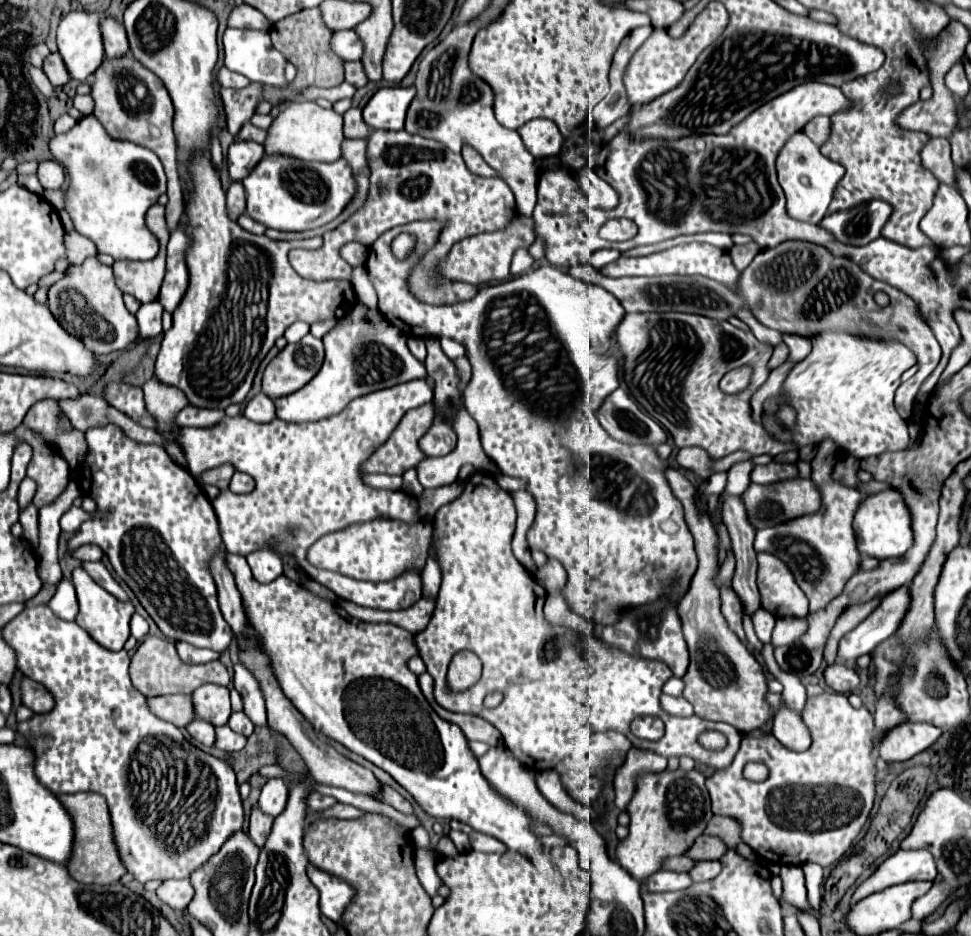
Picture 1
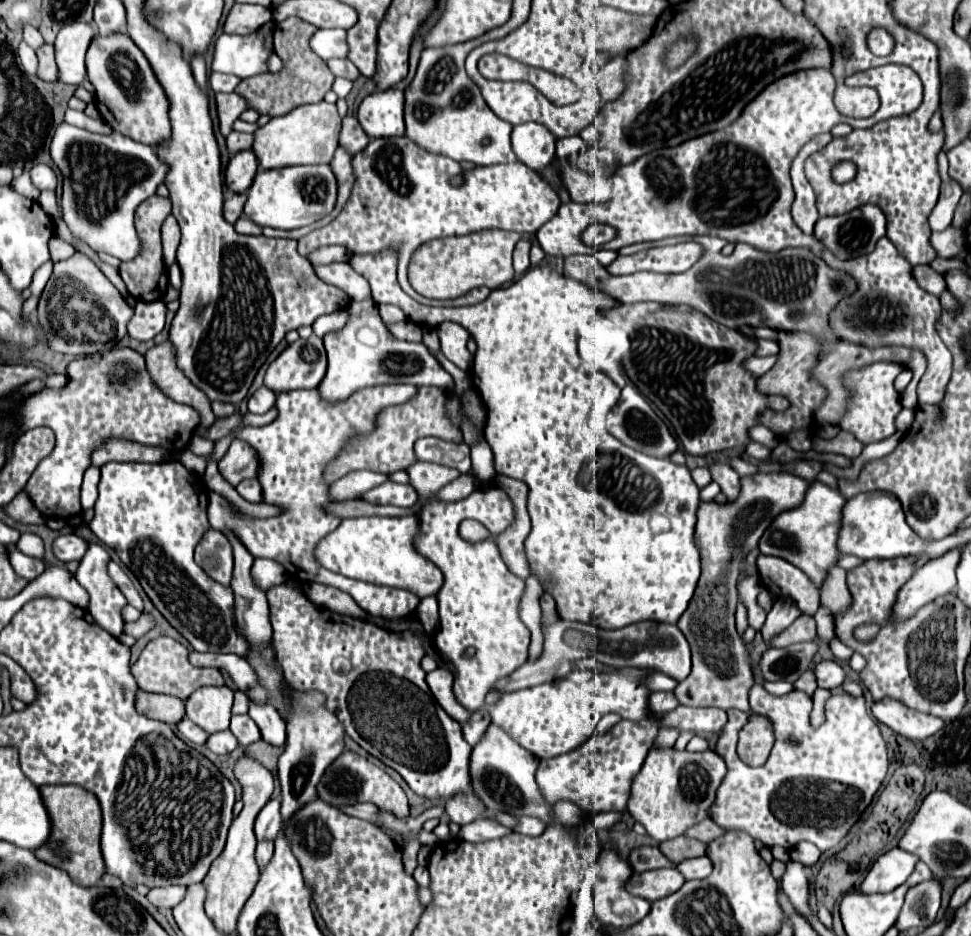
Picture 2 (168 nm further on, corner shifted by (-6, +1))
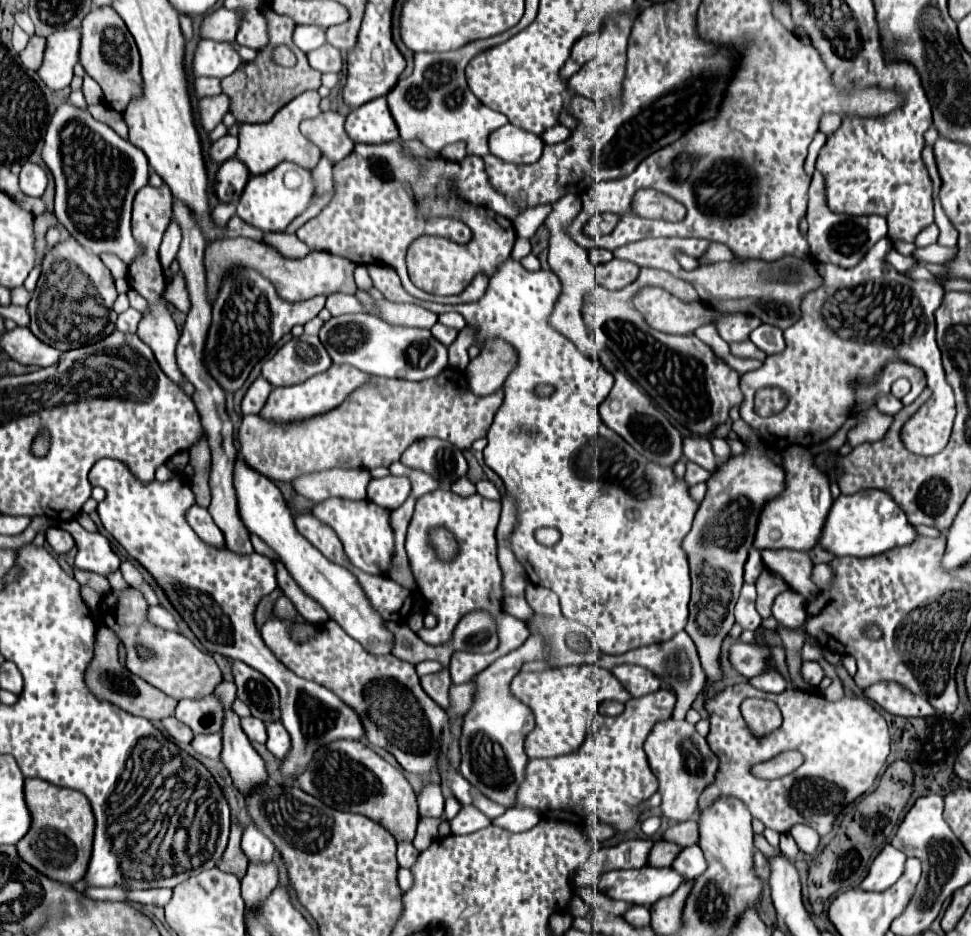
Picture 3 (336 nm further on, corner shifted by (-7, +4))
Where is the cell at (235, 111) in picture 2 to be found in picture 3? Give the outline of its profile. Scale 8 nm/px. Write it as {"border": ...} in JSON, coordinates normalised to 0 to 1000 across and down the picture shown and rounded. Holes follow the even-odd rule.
{"border":[[[232,100],[226,103],[217,103],[217,105],[209,105],[203,109],[201,113],[203,122],[205,122],[205,132],[211,141],[217,141],[234,122],[236,118],[236,105]]]}

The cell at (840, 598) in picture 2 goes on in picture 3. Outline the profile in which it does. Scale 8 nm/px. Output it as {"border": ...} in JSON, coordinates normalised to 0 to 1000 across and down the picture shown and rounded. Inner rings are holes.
{"border":[[[839,603],[835,618],[839,620],[839,626],[841,626],[843,630],[852,630],[854,624],[856,624],[858,611],[856,611],[856,607],[854,607],[852,603]]]}

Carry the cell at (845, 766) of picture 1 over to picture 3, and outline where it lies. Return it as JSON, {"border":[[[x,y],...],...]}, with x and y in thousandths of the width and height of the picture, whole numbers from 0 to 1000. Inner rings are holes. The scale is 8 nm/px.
{"border":[[[763,729],[726,746],[726,759],[732,769],[728,795],[740,810],[740,823],[736,835],[722,848],[720,863],[728,863],[740,850],[757,850],[769,859],[775,874],[782,874],[790,885],[800,889],[813,889],[815,882],[827,878],[846,893],[854,891],[862,870],[899,840],[916,808],[918,788],[913,771],[891,746],[870,744],[862,750],[854,750],[835,737],[792,741],[775,735],[771,729]],[[771,744],[800,750],[806,761],[806,774],[798,782],[778,786],[771,780],[761,759],[763,750]],[[811,801],[829,806],[829,816],[800,833],[782,833],[773,827],[773,818]]]}

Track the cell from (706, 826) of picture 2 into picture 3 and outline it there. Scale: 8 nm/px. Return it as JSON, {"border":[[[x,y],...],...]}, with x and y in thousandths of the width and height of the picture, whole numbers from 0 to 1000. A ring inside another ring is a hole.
{"border":[[[708,876],[708,878],[697,878],[693,882],[689,882],[683,891],[685,900],[695,900],[699,904],[714,904],[720,897],[720,882],[716,876]]]}

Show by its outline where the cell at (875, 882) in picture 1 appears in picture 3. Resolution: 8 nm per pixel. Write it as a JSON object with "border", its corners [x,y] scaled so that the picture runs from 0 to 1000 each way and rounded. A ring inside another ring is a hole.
{"border":[[[913,902],[903,912],[903,917],[899,919],[899,923],[895,927],[895,934],[887,942],[887,949],[889,951],[901,951],[901,953],[913,951],[930,934],[932,919],[934,919],[934,915],[930,910],[926,910],[924,906],[920,906],[918,902]]]}

